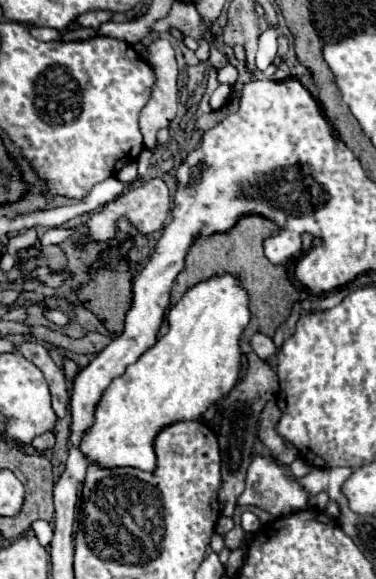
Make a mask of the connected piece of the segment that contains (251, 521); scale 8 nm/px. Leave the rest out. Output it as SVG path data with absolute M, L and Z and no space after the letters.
M244 512L244 514L242 514L242 528L244 528L246 532L256 532L256 530L260 528L258 516L252 514L252 512Z

